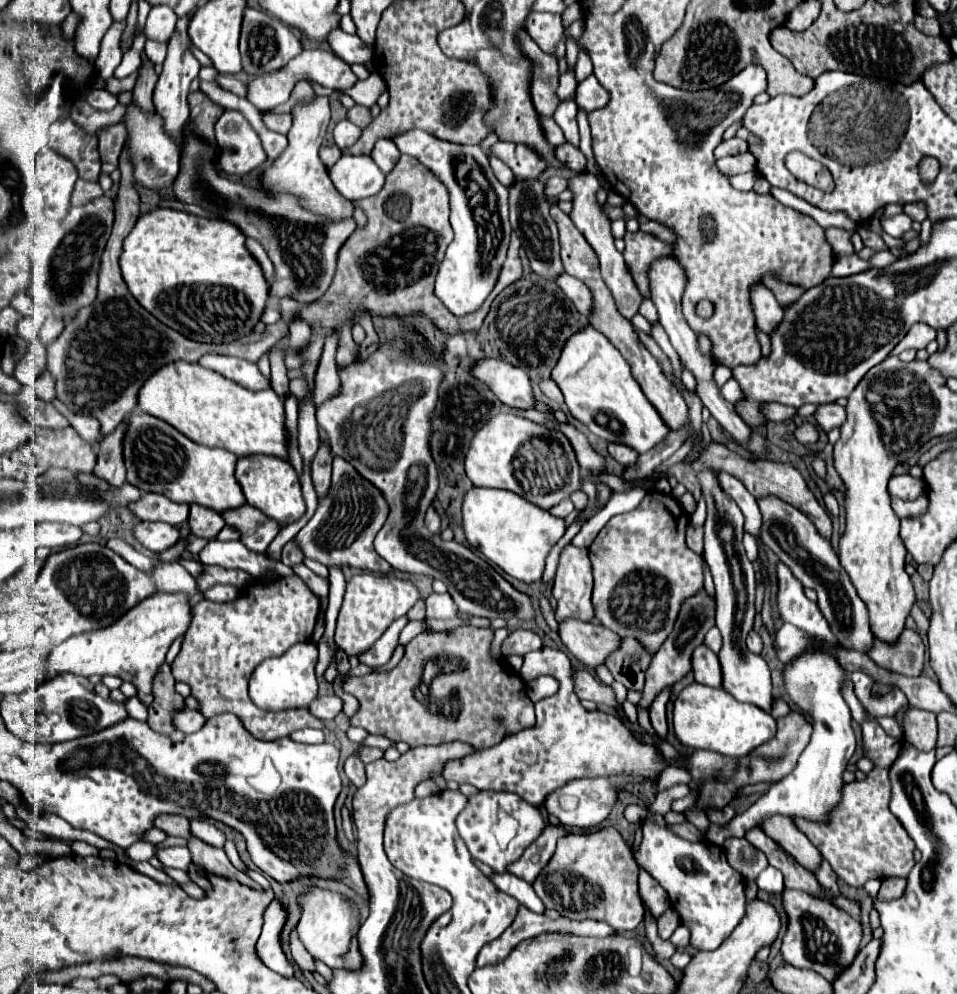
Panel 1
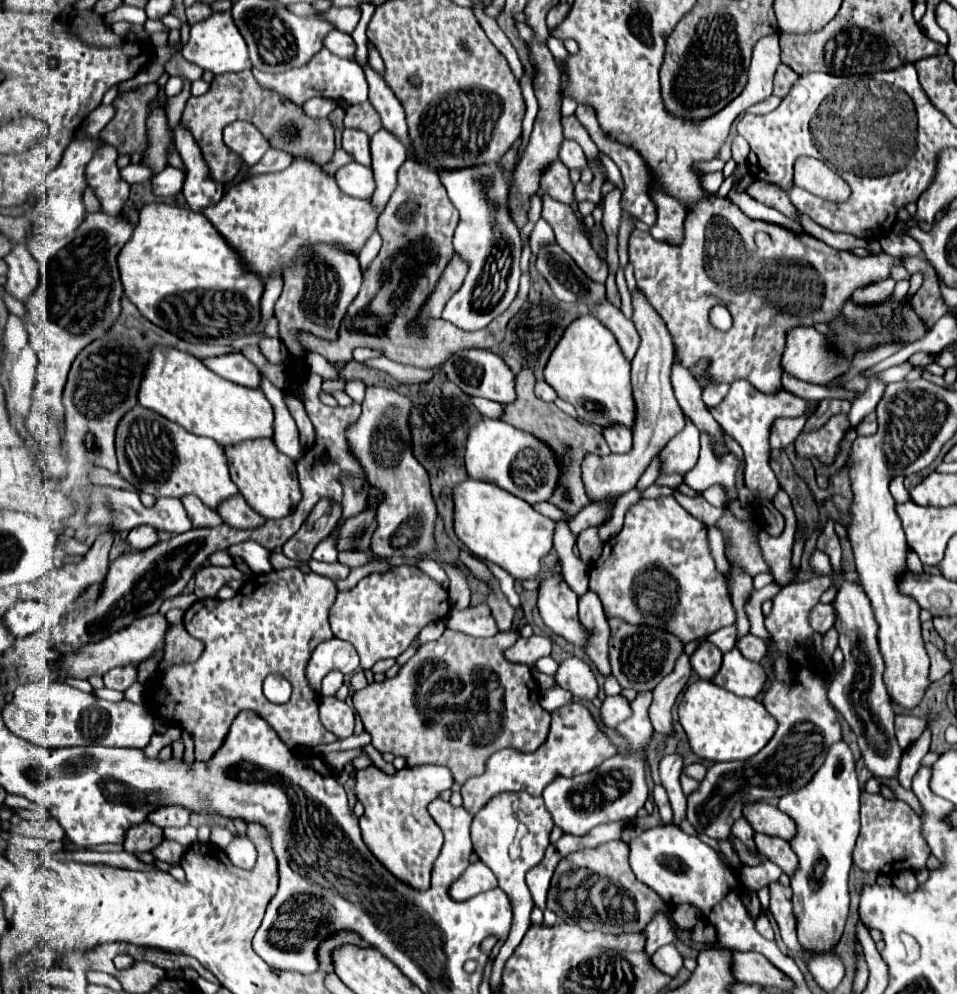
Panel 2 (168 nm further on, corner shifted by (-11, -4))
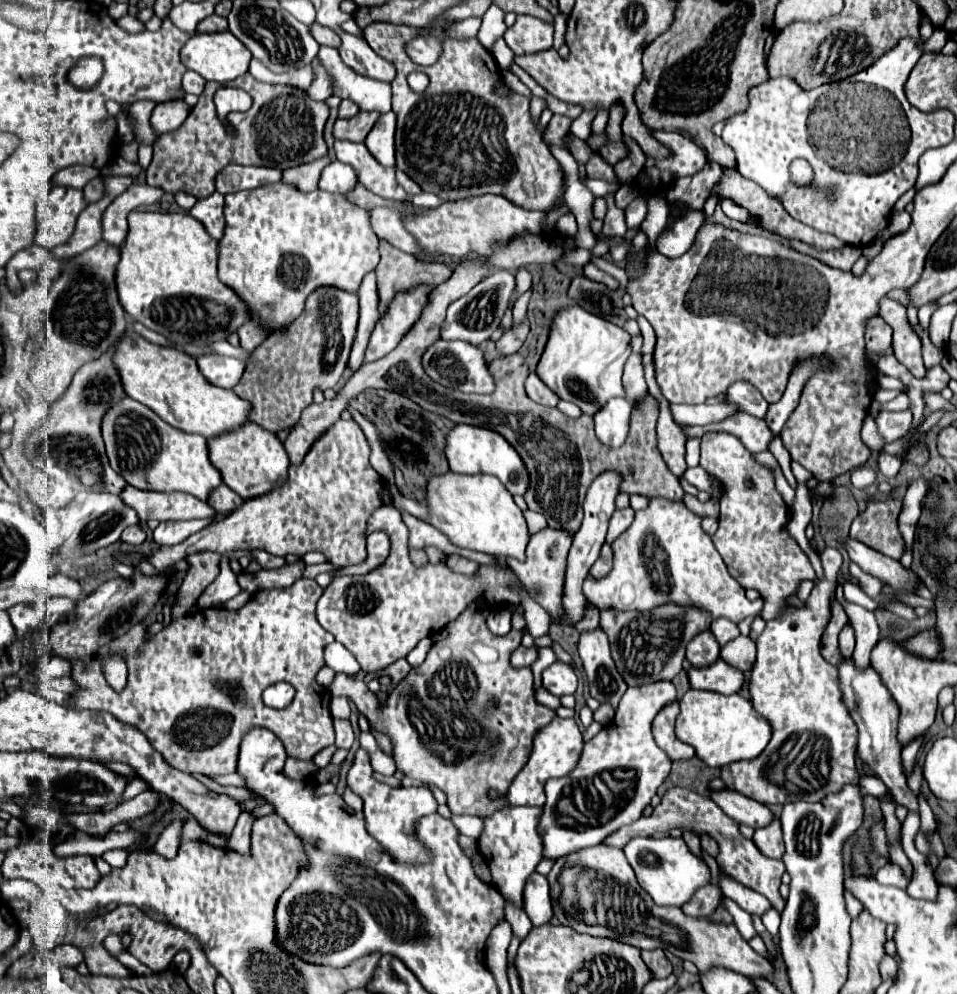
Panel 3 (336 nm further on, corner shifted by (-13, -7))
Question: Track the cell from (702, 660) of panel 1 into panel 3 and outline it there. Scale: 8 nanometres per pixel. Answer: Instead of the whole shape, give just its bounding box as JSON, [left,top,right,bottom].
[687,630,719,668]

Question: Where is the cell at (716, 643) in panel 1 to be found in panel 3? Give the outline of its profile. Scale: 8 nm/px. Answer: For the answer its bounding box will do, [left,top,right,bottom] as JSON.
[709,618,739,646]

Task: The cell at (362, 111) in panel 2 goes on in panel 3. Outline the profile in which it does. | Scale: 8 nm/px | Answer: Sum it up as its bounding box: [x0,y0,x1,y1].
[333,112,379,142]

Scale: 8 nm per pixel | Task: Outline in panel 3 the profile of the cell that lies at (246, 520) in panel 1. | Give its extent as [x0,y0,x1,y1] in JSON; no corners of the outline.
[207,484,241,514]

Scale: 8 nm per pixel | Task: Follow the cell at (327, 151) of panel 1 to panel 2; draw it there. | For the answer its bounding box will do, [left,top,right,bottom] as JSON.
[183,71,335,183]

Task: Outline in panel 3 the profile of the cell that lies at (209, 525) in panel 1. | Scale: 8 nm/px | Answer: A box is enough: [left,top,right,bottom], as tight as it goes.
[121,486,215,522]

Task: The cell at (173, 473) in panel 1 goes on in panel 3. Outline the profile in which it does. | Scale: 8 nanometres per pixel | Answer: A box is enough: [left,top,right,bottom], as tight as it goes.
[101,398,221,500]

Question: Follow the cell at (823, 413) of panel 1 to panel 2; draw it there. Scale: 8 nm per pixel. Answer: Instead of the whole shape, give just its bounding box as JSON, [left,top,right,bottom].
[855,413,877,435]

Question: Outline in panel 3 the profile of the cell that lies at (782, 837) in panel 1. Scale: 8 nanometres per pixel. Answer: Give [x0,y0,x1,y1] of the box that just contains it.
[709,790,773,828]

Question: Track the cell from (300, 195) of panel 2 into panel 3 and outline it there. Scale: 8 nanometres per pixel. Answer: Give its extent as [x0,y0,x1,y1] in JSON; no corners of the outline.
[219,182,379,334]

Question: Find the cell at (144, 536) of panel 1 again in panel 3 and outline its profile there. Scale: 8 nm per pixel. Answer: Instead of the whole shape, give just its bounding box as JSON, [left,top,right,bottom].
[121,524,145,544]

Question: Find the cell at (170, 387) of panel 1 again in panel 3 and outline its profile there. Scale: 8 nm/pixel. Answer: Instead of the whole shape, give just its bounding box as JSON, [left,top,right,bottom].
[115,330,251,438]

